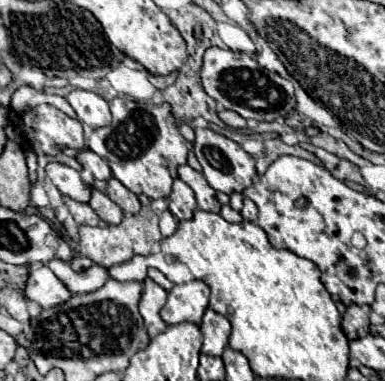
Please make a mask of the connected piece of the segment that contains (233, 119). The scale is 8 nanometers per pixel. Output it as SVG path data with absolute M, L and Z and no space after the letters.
M223 109L221 113L219 113L219 117L221 117L221 121L225 123L225 125L229 125L229 127L233 127L235 129L243 129L246 127L247 122L239 113L235 113L235 111L227 111L227 109Z

